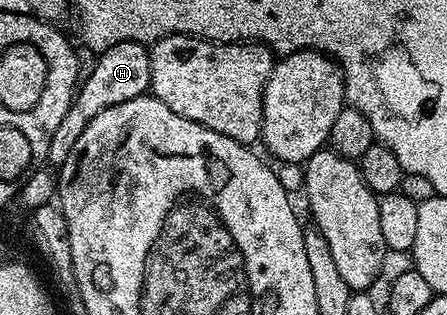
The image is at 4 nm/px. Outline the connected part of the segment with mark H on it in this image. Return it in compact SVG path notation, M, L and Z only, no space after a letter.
M127 41L126 43L115 44L108 48L106 52L97 56L96 63L85 79L81 82L72 105L66 115L62 117L58 128L51 135L50 147L48 148L47 164L54 169L63 168L70 151L73 150L74 143L78 141L82 131L98 115L99 111L106 107L117 106L128 99L143 96L150 87L150 51L143 42Z

